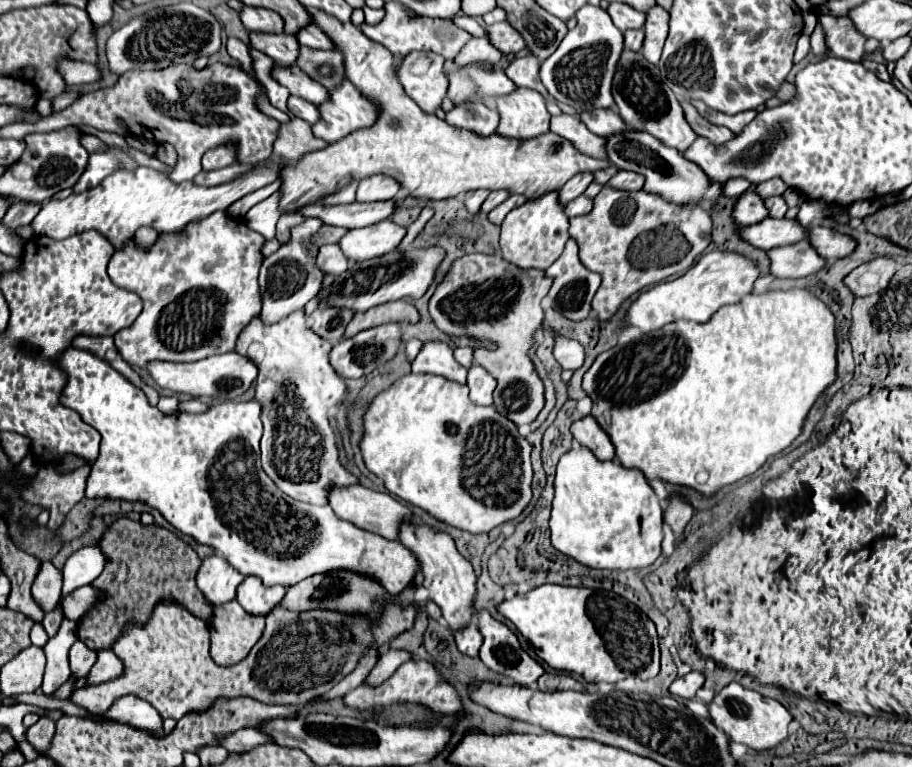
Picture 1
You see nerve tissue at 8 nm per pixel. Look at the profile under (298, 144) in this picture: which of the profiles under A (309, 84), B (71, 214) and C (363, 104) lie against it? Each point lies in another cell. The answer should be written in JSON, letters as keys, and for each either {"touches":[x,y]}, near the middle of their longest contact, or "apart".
{"A":"apart","B":{"touches":[281,158]},"C":{"touches":[316,136]}}

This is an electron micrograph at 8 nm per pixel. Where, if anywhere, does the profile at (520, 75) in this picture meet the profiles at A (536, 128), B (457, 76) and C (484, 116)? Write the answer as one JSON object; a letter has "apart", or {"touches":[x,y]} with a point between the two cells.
{"A":{"touches":[534,90]},"B":{"touches":[511,79]},"C":"apart"}

